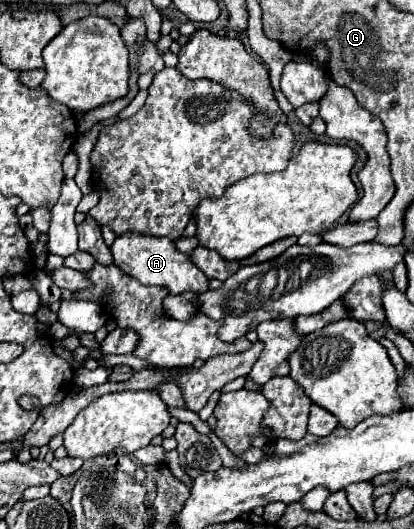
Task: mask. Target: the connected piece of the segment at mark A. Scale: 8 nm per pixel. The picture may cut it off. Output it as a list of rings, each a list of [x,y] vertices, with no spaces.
[[[124,234],[118,236],[112,244],[112,256],[114,264],[122,268],[126,274],[134,276],[142,284],[150,286],[164,286],[170,294],[182,294],[182,292],[204,292],[208,288],[208,278],[192,264],[190,256],[178,252],[176,244],[168,238],[148,238],[142,234]]]

